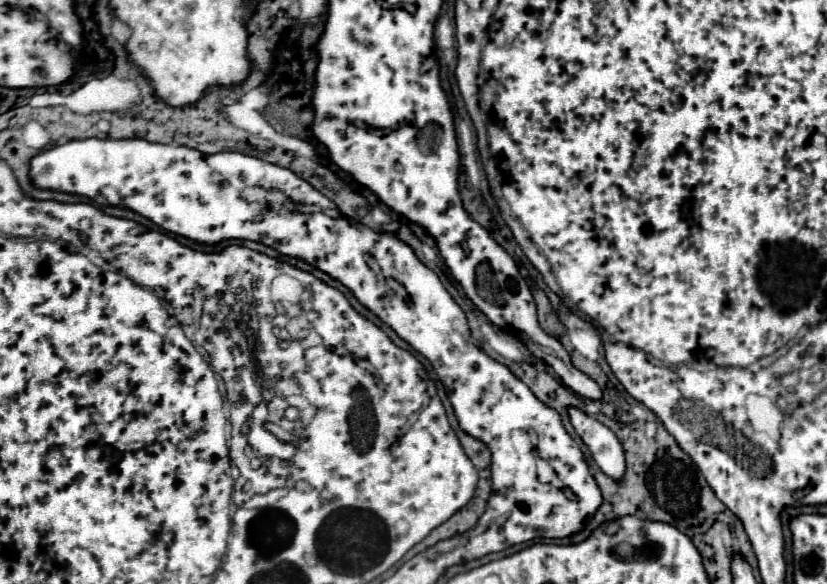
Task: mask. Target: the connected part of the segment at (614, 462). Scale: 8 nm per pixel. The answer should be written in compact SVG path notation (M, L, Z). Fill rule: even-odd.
M568 406L568 418L576 434L592 452L594 462L608 476L614 476L614 480L618 480L618 476L622 476L622 472L626 470L626 462L624 462L622 444L618 442L616 434L608 426L604 426L602 422L588 416L584 410L576 406Z

